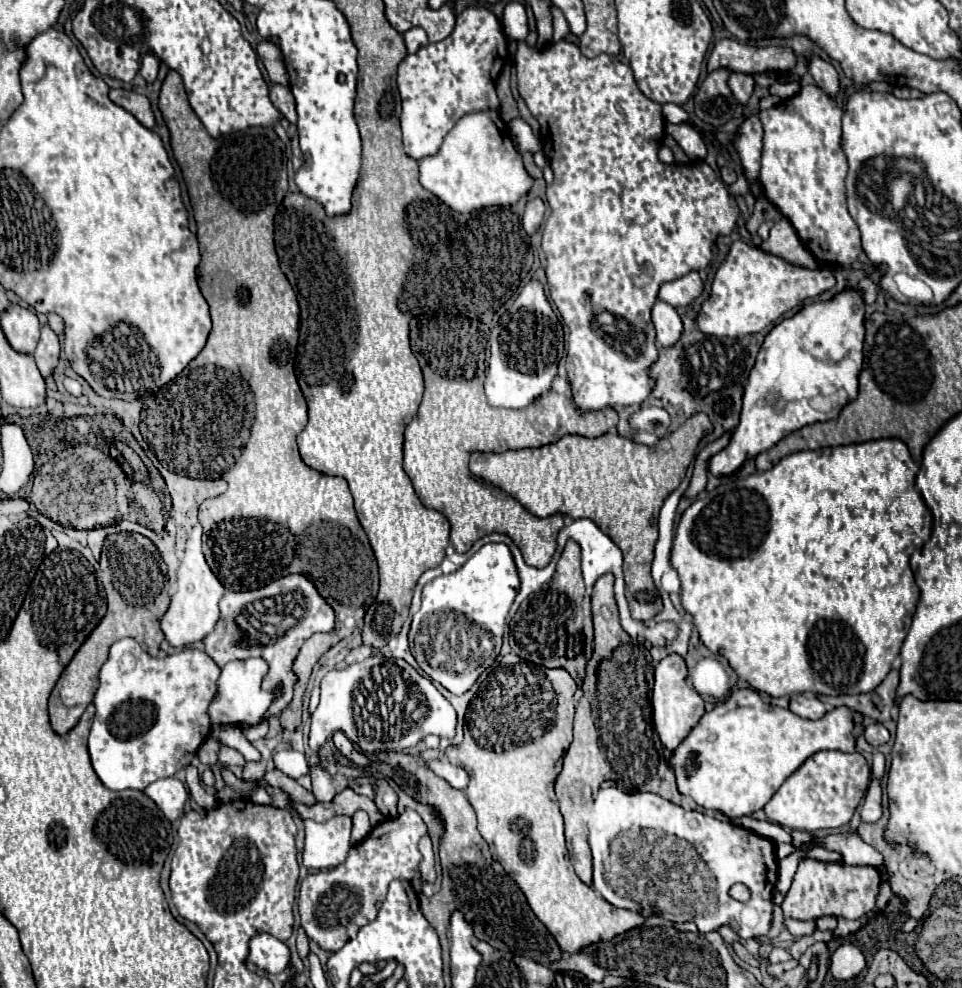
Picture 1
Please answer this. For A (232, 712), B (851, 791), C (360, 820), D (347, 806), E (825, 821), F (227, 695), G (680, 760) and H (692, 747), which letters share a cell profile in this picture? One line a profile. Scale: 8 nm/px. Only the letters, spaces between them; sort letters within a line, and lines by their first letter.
A F
B E
C
D
G H

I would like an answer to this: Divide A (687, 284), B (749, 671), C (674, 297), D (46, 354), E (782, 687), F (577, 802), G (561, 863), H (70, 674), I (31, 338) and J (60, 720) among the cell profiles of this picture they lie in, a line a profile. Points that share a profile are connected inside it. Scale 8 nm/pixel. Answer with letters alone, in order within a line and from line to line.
A C
B E
D
F
G
H J
I

